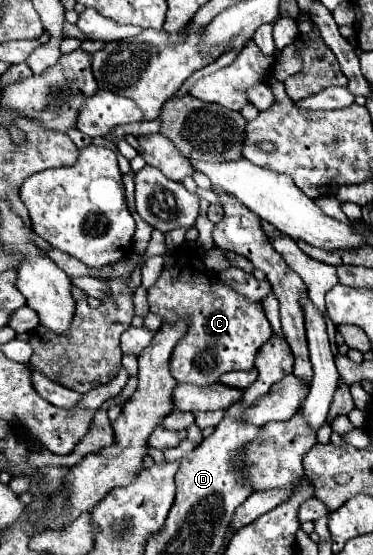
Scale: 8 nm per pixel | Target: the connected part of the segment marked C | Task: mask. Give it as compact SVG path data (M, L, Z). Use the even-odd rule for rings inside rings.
M190 249L176 251L174 265L164 267L158 281L148 289L148 301L150 311L158 313L164 323L174 323L182 315L182 309L190 315L188 333L178 341L170 359L170 373L178 383L210 385L222 373L250 371L260 347L274 335L262 305L246 301L244 295L218 279L208 279L208 269L196 251Z

